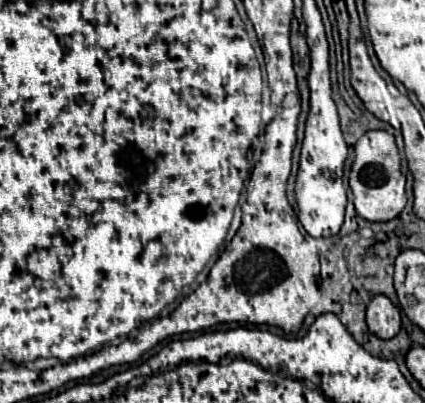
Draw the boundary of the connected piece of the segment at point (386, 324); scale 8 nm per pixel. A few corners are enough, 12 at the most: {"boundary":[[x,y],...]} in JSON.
{"boundary":[[384,295],[368,303],[368,329],[392,339],[402,327],[398,307]]}

